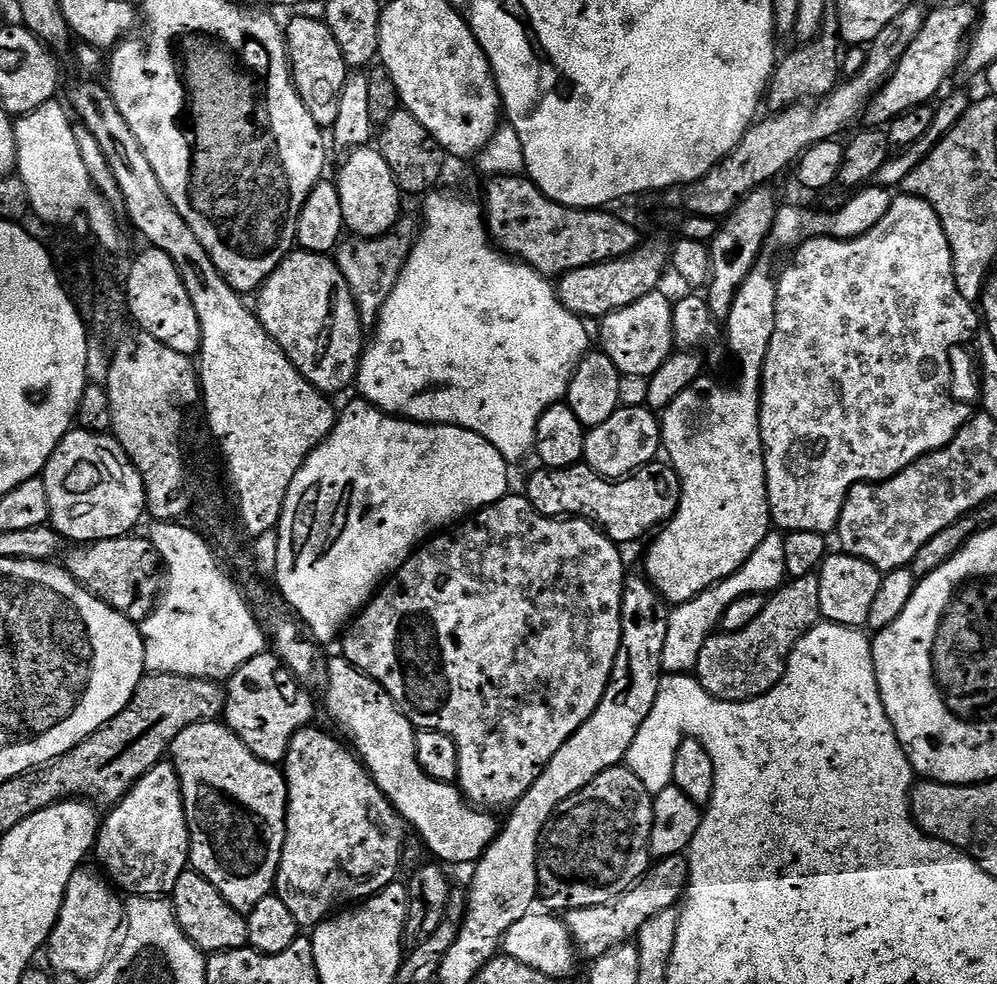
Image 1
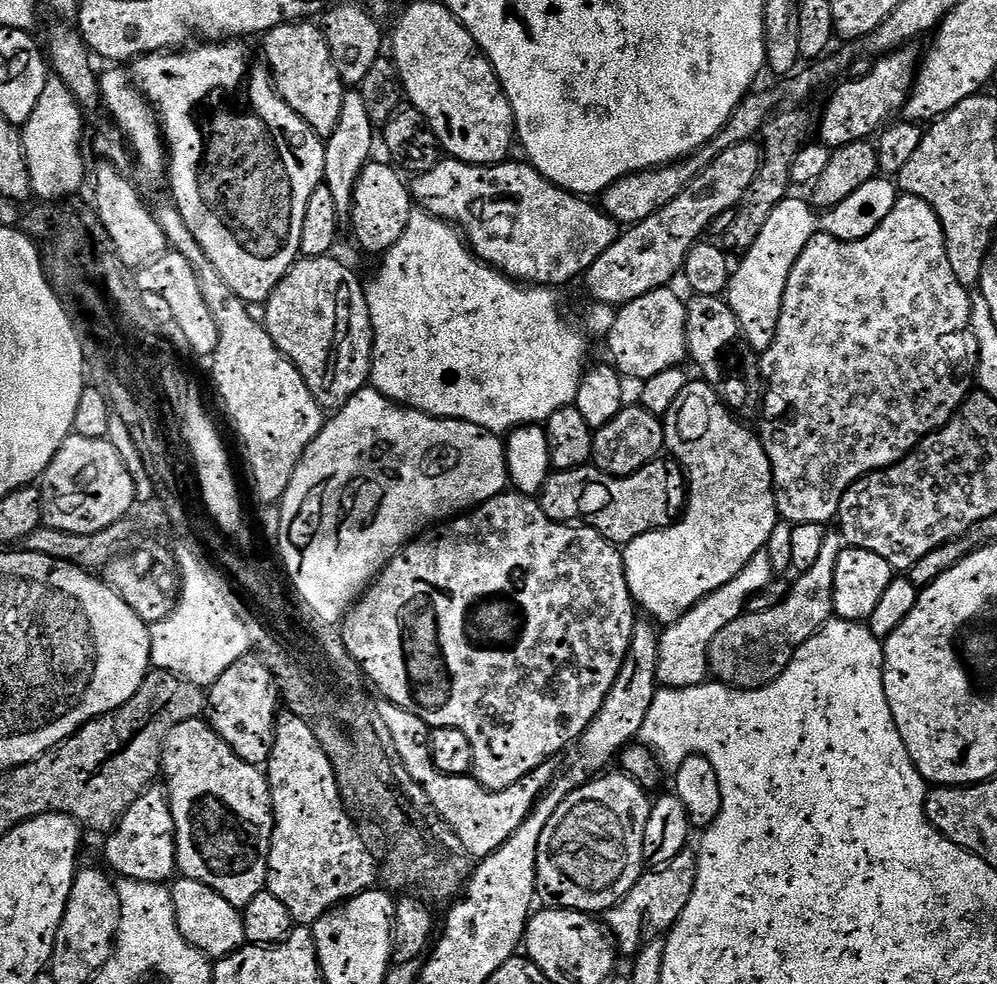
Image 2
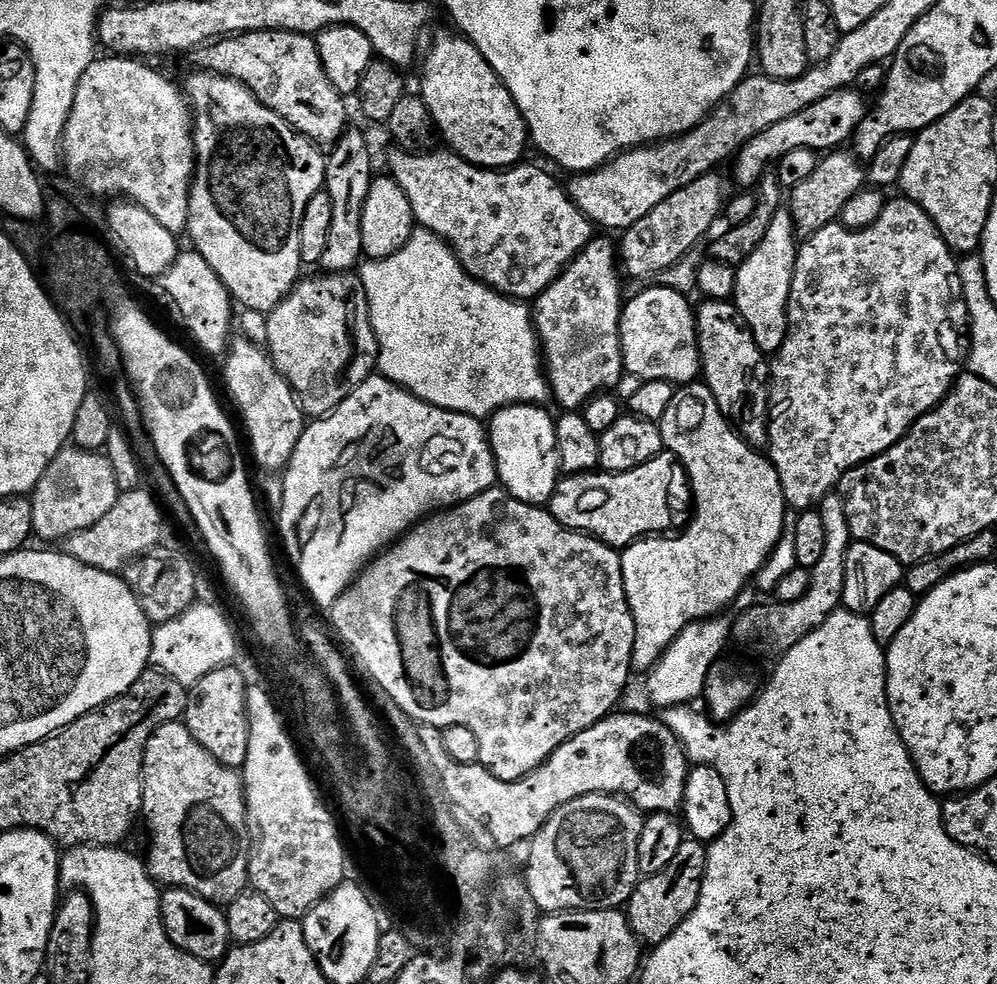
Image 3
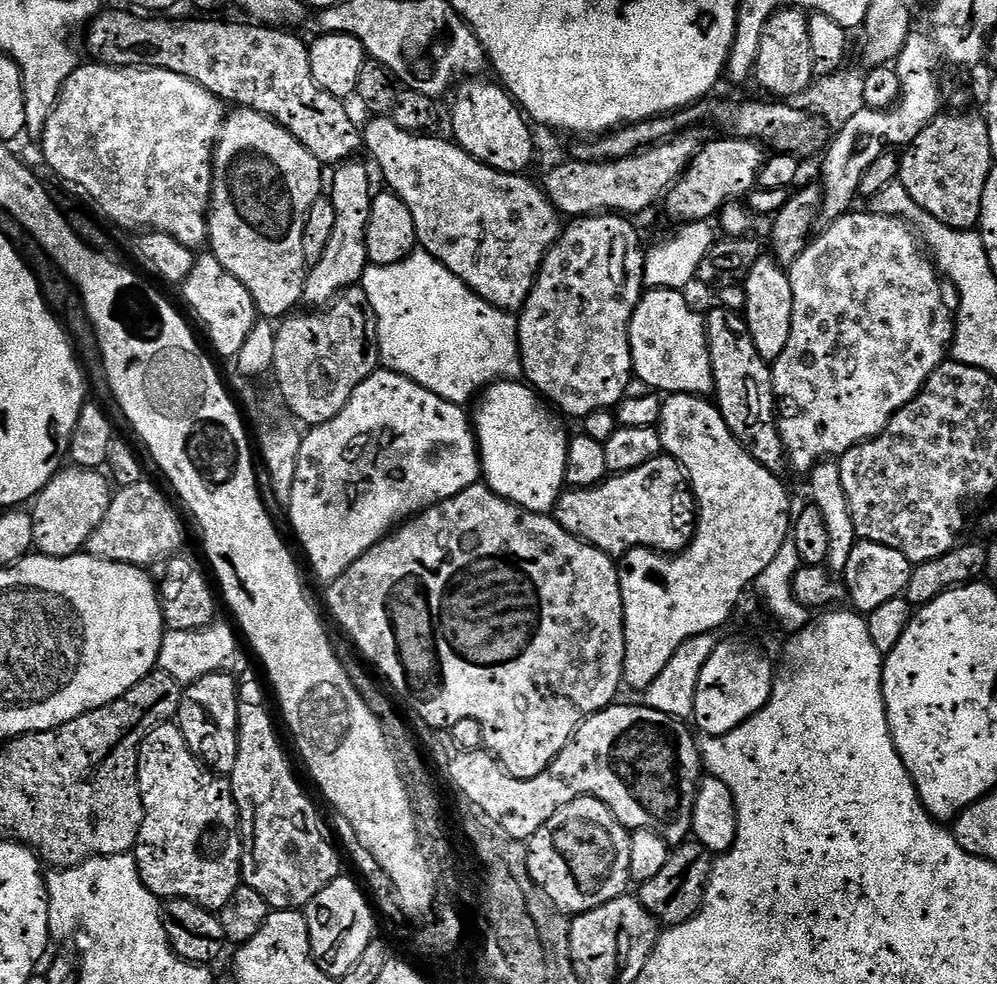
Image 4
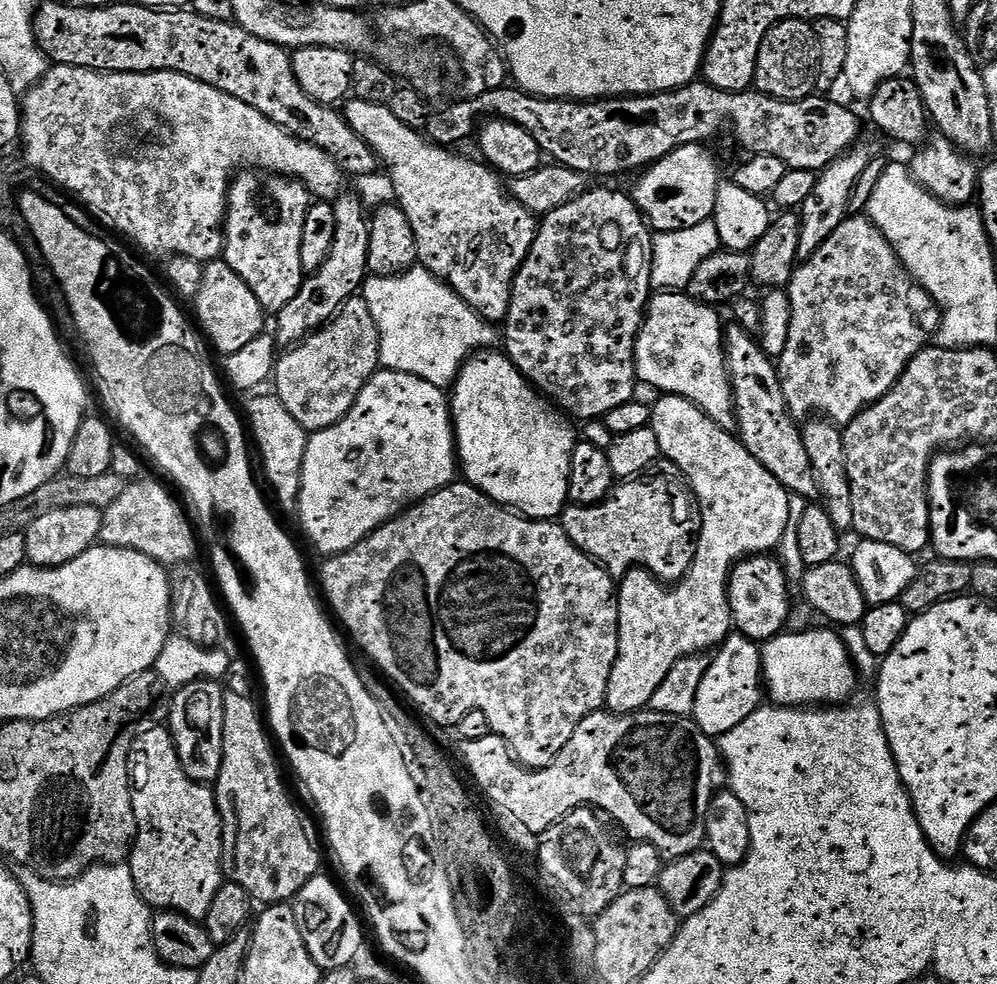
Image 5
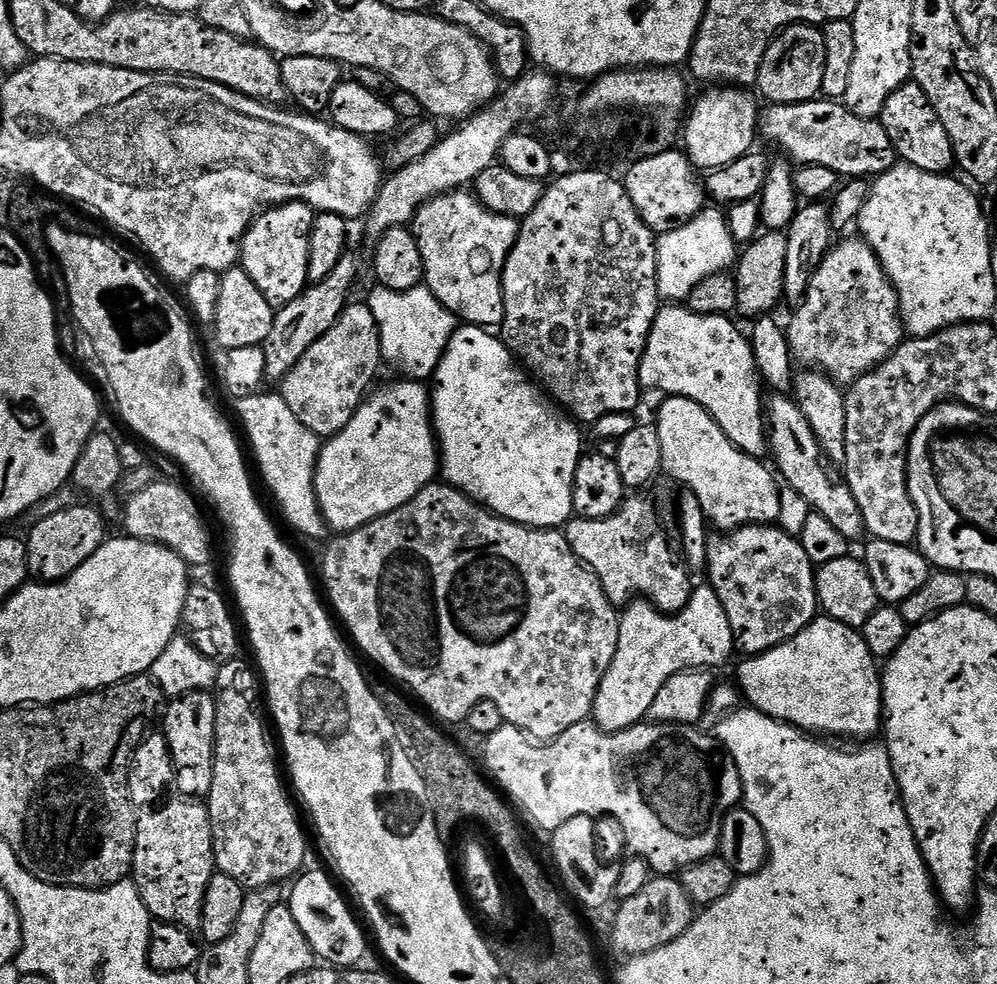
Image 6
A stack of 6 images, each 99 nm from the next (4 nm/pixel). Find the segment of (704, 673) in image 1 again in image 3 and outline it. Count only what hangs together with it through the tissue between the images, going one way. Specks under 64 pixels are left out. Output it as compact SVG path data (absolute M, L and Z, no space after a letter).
M833 494L822 498L818 505L822 518L822 526L826 530L826 547L822 549L822 558L818 566L810 570L810 586L798 602L771 602L764 605L753 603L752 607L741 611L740 617L735 617L732 625L732 640L740 643L748 652L756 656L773 656L779 658L786 655L806 634L818 630L826 618L830 618L844 602L844 587L846 586L846 554L848 547L854 543L850 534L850 522L846 518L846 506L840 495Z

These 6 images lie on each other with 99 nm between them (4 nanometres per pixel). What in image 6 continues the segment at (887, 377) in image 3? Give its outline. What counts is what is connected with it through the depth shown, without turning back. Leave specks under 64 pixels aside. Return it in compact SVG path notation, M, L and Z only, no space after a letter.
M862 238L833 243L824 261L816 267L804 299L795 305L796 313L786 324L788 351L797 365L819 370L832 377L837 384L853 384L858 377L878 367L889 354L905 339L900 319L900 303L884 268L878 262L874 250Z

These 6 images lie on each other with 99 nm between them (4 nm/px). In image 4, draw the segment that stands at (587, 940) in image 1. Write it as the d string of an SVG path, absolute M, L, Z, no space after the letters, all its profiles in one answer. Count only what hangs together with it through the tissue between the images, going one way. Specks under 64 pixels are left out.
M685 842L673 847L665 868L655 878L650 878L650 882L639 885L638 899L641 906L656 917L661 925L685 924L704 904L713 863L714 853L706 850L706 846Z

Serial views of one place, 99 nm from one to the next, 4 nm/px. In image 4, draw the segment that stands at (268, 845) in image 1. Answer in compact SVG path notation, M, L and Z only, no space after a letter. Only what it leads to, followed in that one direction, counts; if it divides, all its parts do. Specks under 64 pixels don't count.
M175 722L160 724L150 730L148 737L140 743L136 769L144 803L144 821L136 839L134 855L142 882L154 895L164 900L189 900L209 908L211 912L219 913L220 908L230 902L234 890L238 890L242 883L240 815L234 802L231 783L215 772L208 771L197 760L190 746L186 746L186 738L182 738L180 725Z

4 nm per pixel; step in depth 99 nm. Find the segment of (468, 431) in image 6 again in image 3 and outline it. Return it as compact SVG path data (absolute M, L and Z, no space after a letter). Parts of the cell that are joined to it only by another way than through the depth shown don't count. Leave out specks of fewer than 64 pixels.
M511 404L492 415L486 428L504 491L537 506L547 505L562 475L556 449L556 422L553 413L546 409L538 404Z

